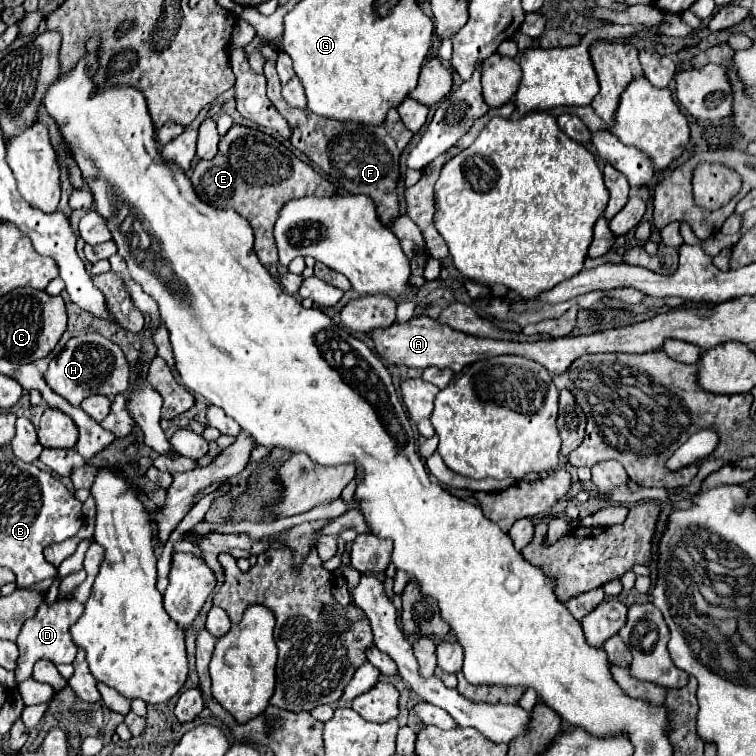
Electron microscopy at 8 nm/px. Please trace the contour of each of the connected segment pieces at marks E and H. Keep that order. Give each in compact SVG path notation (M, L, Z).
M233 125L227 135L221 137L219 153L211 161L201 159L197 163L191 175L191 183L205 203L219 209L235 209L241 217L249 221L255 235L255 253L263 265L277 263L277 249L271 225L275 223L283 201L307 195L335 195L335 187L311 165L297 159L291 149L287 149L271 135L243 125Z
M83 333L71 337L65 343L63 351L51 359L45 371L47 385L75 407L79 407L81 401L91 395L115 397L119 393L125 393L129 385L129 377L131 377L131 367L123 351L113 341L105 339L99 333Z

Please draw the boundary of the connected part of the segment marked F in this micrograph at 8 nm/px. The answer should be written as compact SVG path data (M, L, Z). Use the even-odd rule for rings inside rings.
M267 59L263 67L263 75L267 77L267 97L277 107L277 111L289 121L293 129L291 143L299 151L303 151L313 165L317 165L331 181L339 183L351 195L367 195L375 203L379 211L379 219L389 223L399 215L395 185L399 177L399 155L405 145L411 141L413 133L405 129L399 121L395 109L391 109L381 125L359 125L355 121L335 121L325 119L309 109L295 109L287 105L281 97L281 81L275 71L275 61Z

